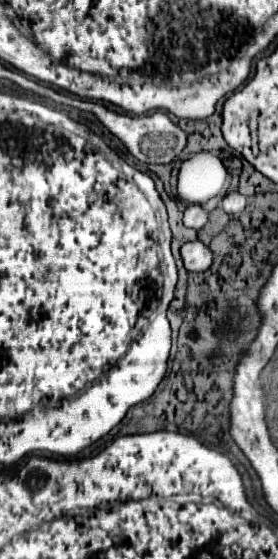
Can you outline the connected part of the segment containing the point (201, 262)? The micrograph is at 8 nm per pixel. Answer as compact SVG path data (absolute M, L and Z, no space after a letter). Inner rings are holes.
M188 241L180 247L180 255L184 261L184 267L192 273L200 273L206 271L212 263L212 251L200 243L200 241Z

